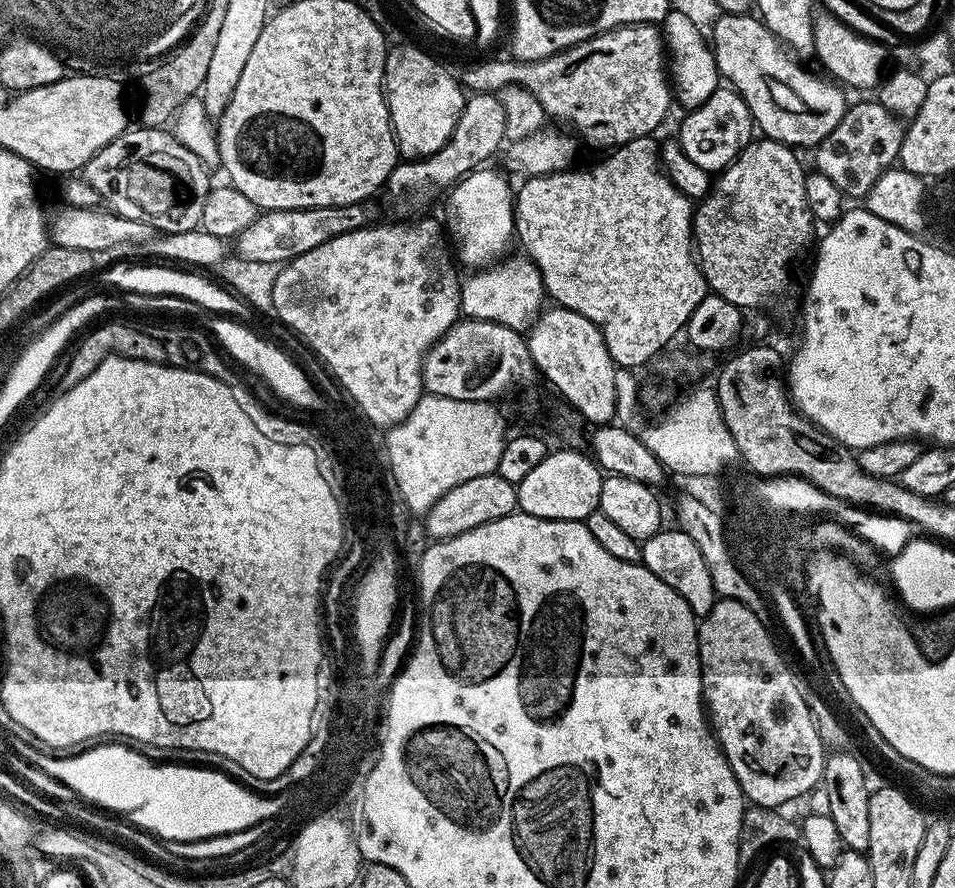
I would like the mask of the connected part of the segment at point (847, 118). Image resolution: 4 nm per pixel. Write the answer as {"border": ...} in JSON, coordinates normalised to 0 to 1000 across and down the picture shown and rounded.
{"border":[[[920,111],[905,113],[902,117],[894,118],[893,122],[891,118],[890,124],[885,125],[882,137],[877,137],[877,142],[873,142],[870,151],[860,162],[854,163],[852,168],[853,193],[865,196],[865,200],[869,200],[869,205],[873,205],[873,209],[877,209],[877,214],[884,217],[885,222],[905,223],[915,209],[915,205],[919,204],[920,198],[939,184],[948,148],[948,141],[935,130],[932,123],[924,119]]]}

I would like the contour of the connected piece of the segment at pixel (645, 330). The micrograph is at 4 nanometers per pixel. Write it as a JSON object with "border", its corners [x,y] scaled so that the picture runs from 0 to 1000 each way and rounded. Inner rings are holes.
{"border":[[[686,152],[664,155],[658,162],[651,162],[648,167],[638,170],[637,176],[629,185],[621,189],[607,189],[594,194],[581,194],[571,198],[554,198],[548,204],[549,207],[538,221],[538,242],[540,245],[540,259],[538,262],[542,275],[550,279],[552,292],[561,298],[565,312],[570,319],[570,328],[575,334],[578,333],[583,343],[596,347],[622,363],[628,369],[632,378],[635,394],[639,394],[639,403],[646,414],[660,414],[669,417],[674,409],[686,407],[701,391],[699,387],[708,377],[717,373],[723,354],[727,354],[727,345],[735,340],[735,336],[742,332],[743,325],[737,311],[733,307],[730,289],[727,287],[727,267],[725,265],[725,245],[727,242],[726,226],[714,220],[704,208],[702,200],[695,195],[691,184],[689,158]]]}

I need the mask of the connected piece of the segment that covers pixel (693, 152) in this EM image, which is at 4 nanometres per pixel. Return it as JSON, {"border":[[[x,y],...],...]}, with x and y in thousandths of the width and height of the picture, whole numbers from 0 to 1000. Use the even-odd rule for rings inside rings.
{"border":[[[754,97],[739,115],[716,132],[710,150],[712,167],[723,182],[731,182],[742,196],[757,194],[790,153],[790,136],[781,115],[762,97]]]}

